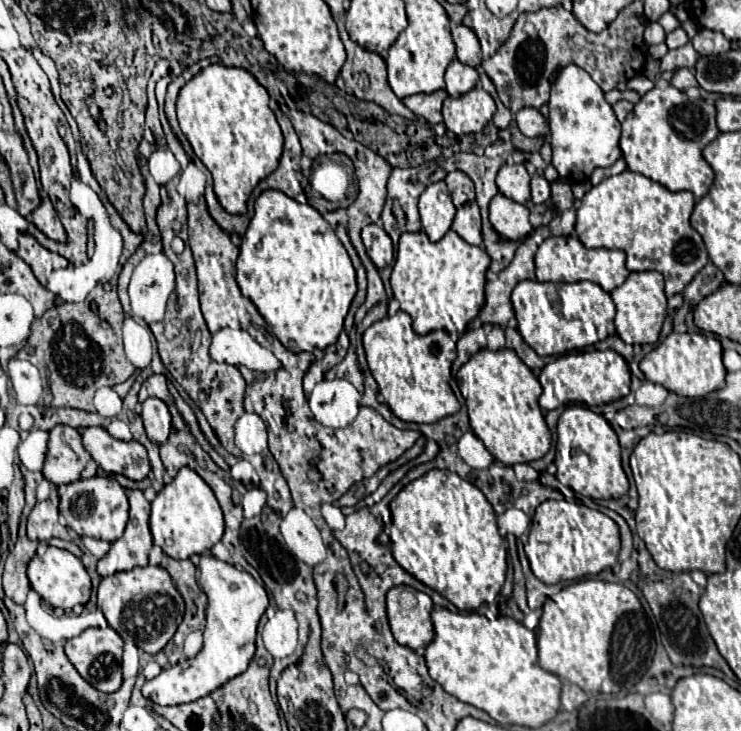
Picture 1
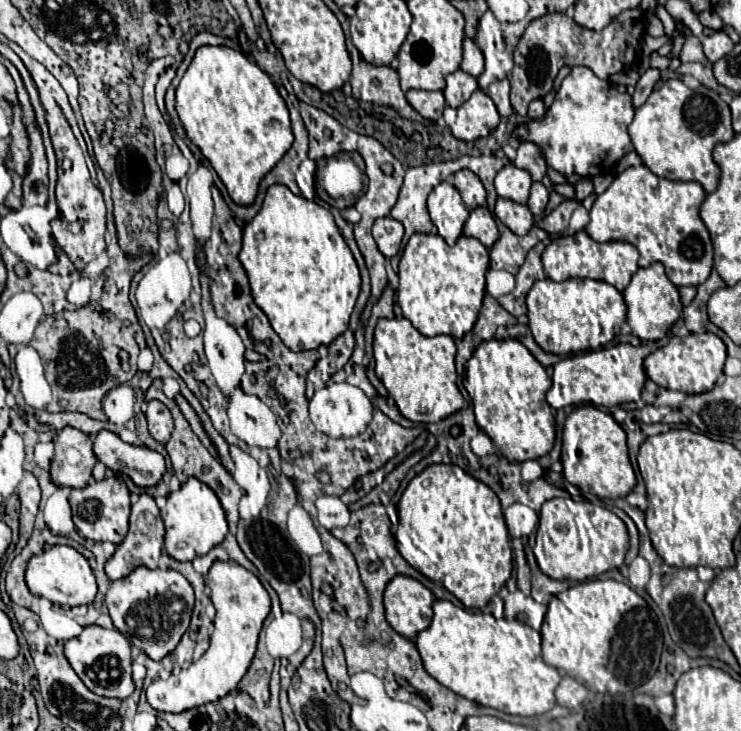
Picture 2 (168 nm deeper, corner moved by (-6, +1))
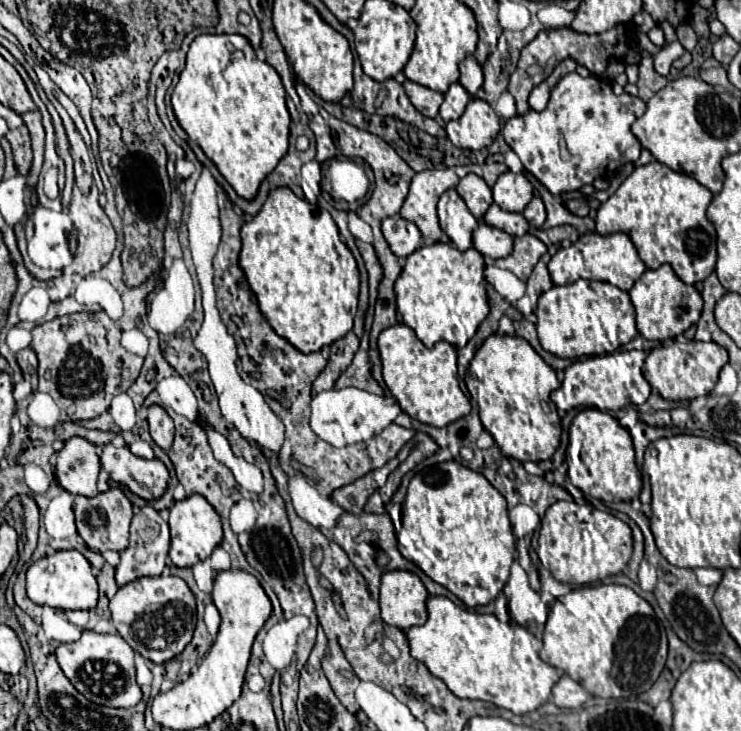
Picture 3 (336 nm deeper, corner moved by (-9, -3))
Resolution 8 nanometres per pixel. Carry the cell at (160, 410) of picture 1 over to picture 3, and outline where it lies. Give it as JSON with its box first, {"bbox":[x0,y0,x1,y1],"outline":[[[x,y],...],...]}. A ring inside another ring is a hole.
{"bbox":[148,405,174,451],"outline":[[[150,405],[148,407],[148,425],[150,425],[150,435],[158,447],[168,451],[174,441],[174,421],[170,415],[160,407],[160,405]]]}

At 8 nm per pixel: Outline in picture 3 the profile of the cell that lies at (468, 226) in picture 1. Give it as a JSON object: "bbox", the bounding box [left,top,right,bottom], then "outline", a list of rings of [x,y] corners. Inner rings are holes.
{"bbox":[472,221,512,259],"outline":[[[480,221],[478,229],[472,233],[472,241],[474,241],[474,247],[484,257],[490,257],[490,259],[506,257],[512,249],[512,235],[508,235],[502,229],[490,227],[484,221]]]}

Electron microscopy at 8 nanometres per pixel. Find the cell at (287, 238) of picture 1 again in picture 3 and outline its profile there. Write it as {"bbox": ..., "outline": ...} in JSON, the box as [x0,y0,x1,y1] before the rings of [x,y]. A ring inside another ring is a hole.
{"bbox":[240,187,360,351],"outline":[[[286,187],[272,189],[260,213],[242,225],[240,267],[246,273],[250,289],[254,291],[266,321],[298,351],[320,351],[324,345],[332,345],[338,337],[344,337],[348,331],[352,331],[352,319],[358,307],[360,273],[356,259],[346,243],[340,241],[338,227],[326,209],[310,205]]]}

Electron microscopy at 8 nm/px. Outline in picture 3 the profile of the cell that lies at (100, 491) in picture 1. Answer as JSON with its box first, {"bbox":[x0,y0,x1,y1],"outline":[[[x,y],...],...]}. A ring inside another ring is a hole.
{"bbox":[74,489,132,551],"outline":[[[110,489],[106,493],[98,493],[96,497],[82,497],[78,495],[74,501],[74,513],[76,513],[76,527],[80,537],[86,541],[90,549],[96,551],[124,551],[128,545],[128,525],[132,519],[132,503],[122,493],[122,489]]]}

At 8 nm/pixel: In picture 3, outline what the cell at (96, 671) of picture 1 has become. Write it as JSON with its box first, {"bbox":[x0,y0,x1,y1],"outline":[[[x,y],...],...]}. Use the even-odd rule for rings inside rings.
{"bbox":[56,631,142,707],"outline":[[[84,631],[78,641],[60,645],[56,649],[56,657],[64,675],[88,701],[108,707],[134,707],[142,699],[142,691],[136,683],[134,651],[120,635]]]}

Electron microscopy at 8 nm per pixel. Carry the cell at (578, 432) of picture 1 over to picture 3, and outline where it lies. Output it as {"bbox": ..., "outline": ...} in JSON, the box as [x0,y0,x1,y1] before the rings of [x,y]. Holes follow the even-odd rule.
{"bbox":[566,407,642,503],"outline":[[[594,407],[584,408],[574,417],[568,437],[566,463],[568,477],[574,487],[578,487],[584,495],[606,503],[630,501],[640,495],[642,481],[634,461],[632,437],[612,415]]]}

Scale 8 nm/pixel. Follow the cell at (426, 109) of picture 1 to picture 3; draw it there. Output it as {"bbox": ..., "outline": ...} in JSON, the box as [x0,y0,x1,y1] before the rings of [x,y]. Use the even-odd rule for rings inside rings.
{"bbox":[404,81,444,119],"outline":[[[404,81],[404,89],[406,89],[406,95],[410,97],[410,103],[424,115],[424,117],[430,117],[430,119],[436,119],[438,117],[438,109],[444,101],[444,95],[442,93],[436,93],[432,89],[426,89],[422,85],[416,85],[412,81]]]}

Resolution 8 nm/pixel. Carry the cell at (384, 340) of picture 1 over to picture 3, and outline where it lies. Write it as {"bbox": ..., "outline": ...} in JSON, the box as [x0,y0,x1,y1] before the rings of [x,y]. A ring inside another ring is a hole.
{"bbox":[378,323,470,427],"outline":[[[398,323],[380,333],[378,349],[384,383],[406,415],[426,425],[446,427],[448,423],[470,413],[470,401],[458,385],[454,345],[438,341],[432,349],[428,349],[426,345],[422,345],[422,341],[418,341],[416,333],[408,325]]]}

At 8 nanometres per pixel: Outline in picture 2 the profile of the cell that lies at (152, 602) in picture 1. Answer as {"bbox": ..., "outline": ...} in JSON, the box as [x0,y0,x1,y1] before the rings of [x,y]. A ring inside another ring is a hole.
{"bbox":[105,567,193,661],"outline":[[[137,567],[131,575],[117,579],[111,583],[111,589],[105,597],[109,615],[113,625],[127,635],[131,645],[137,645],[143,653],[147,653],[153,661],[161,661],[169,655],[183,633],[189,627],[191,611],[193,611],[193,587],[189,581],[175,569],[147,569]],[[149,625],[153,629],[153,637],[139,637],[139,629]]]}

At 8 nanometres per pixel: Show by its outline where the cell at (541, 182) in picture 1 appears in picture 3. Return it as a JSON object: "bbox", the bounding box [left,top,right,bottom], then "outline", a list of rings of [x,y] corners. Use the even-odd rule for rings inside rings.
{"bbox":[524,197,546,227],"outline":[[[534,197],[526,209],[524,209],[524,217],[528,219],[528,223],[532,227],[542,227],[544,221],[546,221],[546,207],[544,207],[544,201],[540,197]]]}

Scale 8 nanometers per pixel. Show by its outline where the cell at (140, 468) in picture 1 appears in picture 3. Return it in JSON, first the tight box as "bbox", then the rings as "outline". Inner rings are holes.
{"bbox":[100,443,168,501],"outline":[[[108,443],[102,449],[100,461],[114,481],[126,485],[146,501],[158,499],[166,491],[168,469],[160,459],[144,459],[134,455],[126,445],[116,447]]]}

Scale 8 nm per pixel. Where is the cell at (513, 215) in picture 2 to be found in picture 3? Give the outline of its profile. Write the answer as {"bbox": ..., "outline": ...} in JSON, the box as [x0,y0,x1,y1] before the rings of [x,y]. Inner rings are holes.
{"bbox":[484,203,528,237],"outline":[[[496,203],[490,205],[488,213],[484,215],[484,221],[492,227],[498,227],[506,233],[510,233],[512,237],[520,237],[524,233],[528,233],[528,221],[522,213],[512,213],[512,211],[504,211],[500,209]]]}

